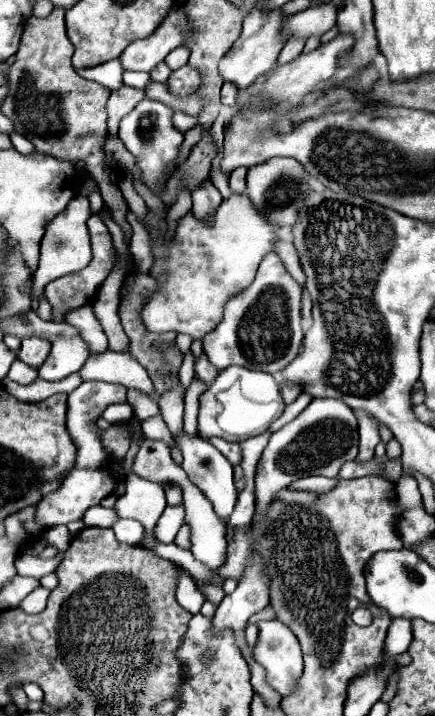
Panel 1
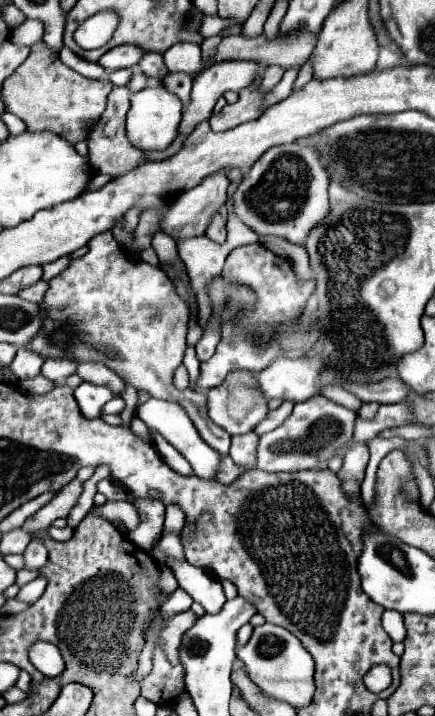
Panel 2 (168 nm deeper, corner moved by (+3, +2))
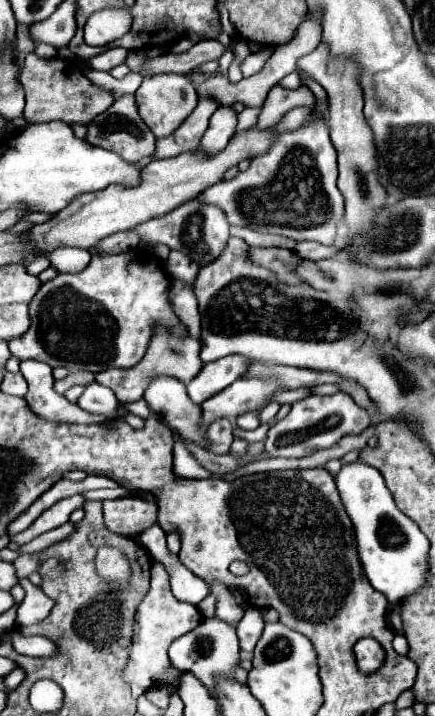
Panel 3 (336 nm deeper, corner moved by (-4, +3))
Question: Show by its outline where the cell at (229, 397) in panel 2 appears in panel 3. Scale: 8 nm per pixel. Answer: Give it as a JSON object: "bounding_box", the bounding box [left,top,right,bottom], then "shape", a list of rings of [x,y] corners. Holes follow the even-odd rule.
{"bounding_box":[236,410,260,430],"shape":[[[256,410],[244,412],[244,414],[240,414],[236,418],[236,426],[242,428],[242,430],[254,430],[254,428],[258,428],[258,424],[260,424],[260,418],[258,418],[258,412]]]}

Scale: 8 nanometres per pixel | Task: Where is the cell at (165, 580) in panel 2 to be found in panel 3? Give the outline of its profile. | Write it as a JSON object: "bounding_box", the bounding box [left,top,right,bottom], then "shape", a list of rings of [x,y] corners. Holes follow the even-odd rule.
{"bounding_box":[124,562,202,690],"shape":[[[154,562],[152,578],[150,578],[150,590],[136,610],[134,636],[132,636],[132,646],[130,646],[130,660],[128,660],[128,666],[124,670],[124,680],[136,682],[144,690],[162,684],[162,678],[164,678],[166,670],[170,668],[168,646],[172,644],[172,640],[194,630],[200,622],[202,622],[202,614],[198,612],[198,608],[192,606],[192,604],[176,600],[172,590],[170,590],[166,568],[160,562]]]}

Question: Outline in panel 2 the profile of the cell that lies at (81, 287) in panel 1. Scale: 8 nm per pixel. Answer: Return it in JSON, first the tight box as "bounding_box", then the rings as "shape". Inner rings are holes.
{"bounding_box":[25,231,231,455],"shape":[[[111,231],[101,233],[99,237],[93,237],[93,241],[87,243],[89,251],[73,259],[65,271],[61,271],[57,277],[49,281],[49,289],[39,305],[41,311],[41,329],[37,335],[29,341],[25,349],[41,355],[43,359],[73,359],[75,363],[103,363],[111,371],[115,371],[119,377],[125,379],[125,383],[133,385],[139,391],[147,391],[151,397],[169,399],[185,407],[189,413],[193,425],[197,427],[203,441],[215,449],[219,455],[229,453],[231,437],[229,433],[215,425],[207,415],[207,395],[191,389],[177,389],[173,387],[173,371],[181,365],[183,353],[185,353],[185,337],[187,337],[187,321],[189,321],[189,305],[177,295],[175,285],[167,277],[167,273],[161,267],[153,267],[145,261],[135,261],[131,255],[121,247]]]}

